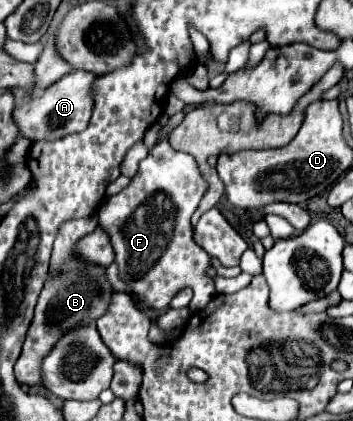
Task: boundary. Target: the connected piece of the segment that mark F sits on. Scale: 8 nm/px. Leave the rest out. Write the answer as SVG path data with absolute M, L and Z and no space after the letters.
M165 139L139 163L139 171L131 179L129 187L107 197L105 205L97 211L99 225L111 237L119 275L141 297L141 305L167 311L175 293L191 287L197 289L195 293L201 293L200 302L200 296L193 291L188 307L196 312L204 309L207 301L215 295L215 283L207 275L211 257L193 241L191 227L191 215L195 213L205 191L207 183L201 177L195 159L187 153L175 151Z

